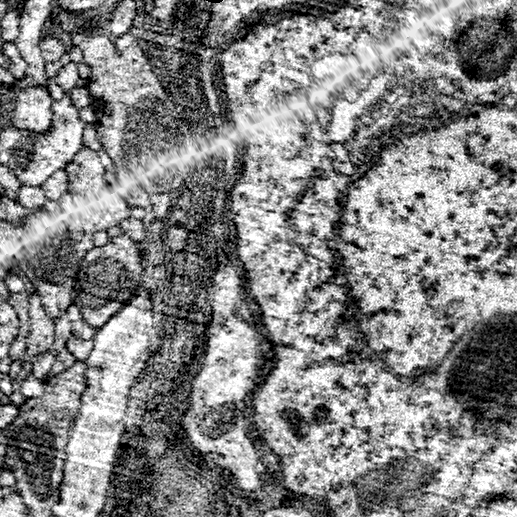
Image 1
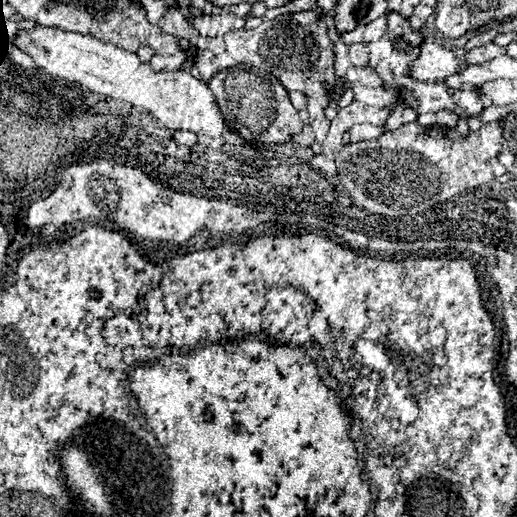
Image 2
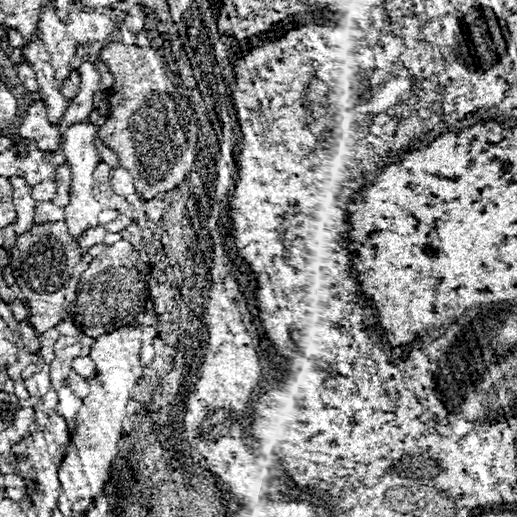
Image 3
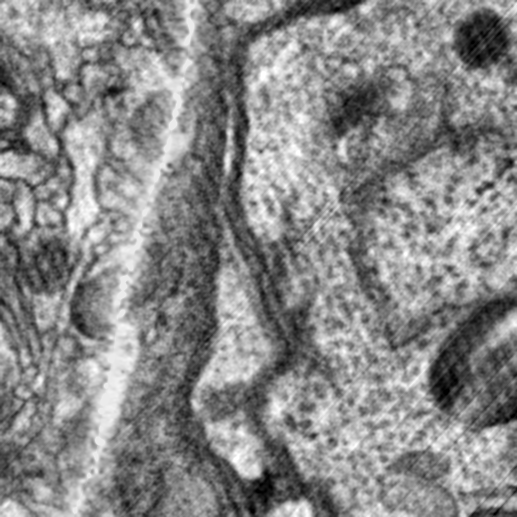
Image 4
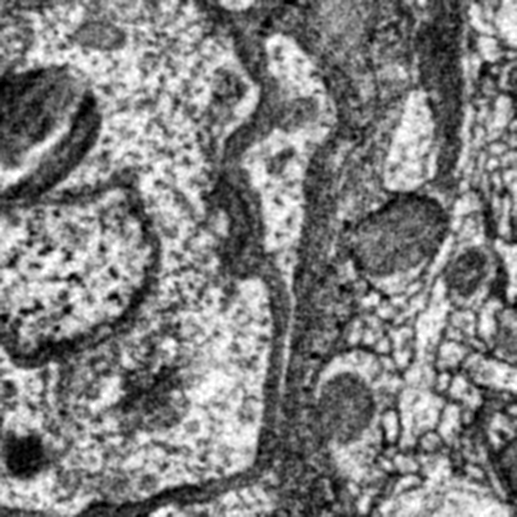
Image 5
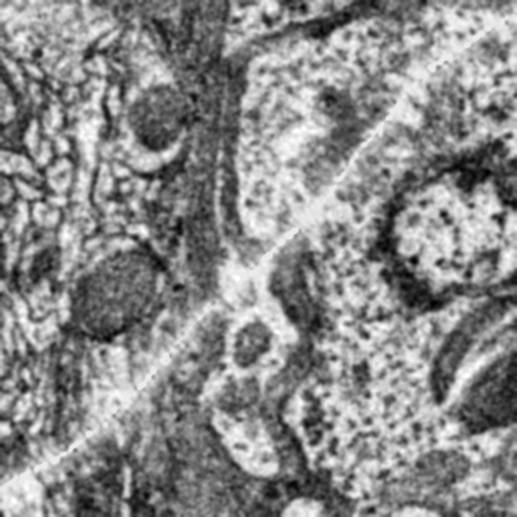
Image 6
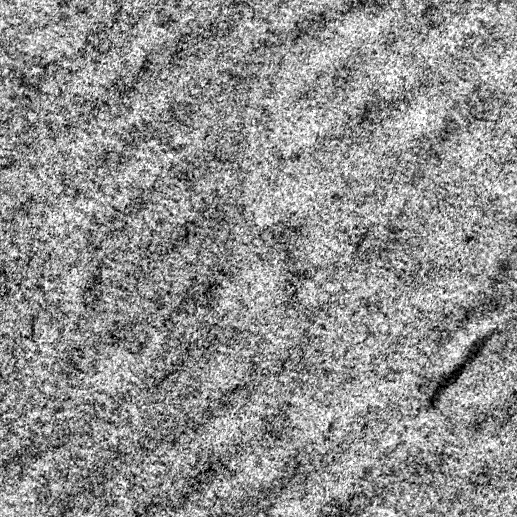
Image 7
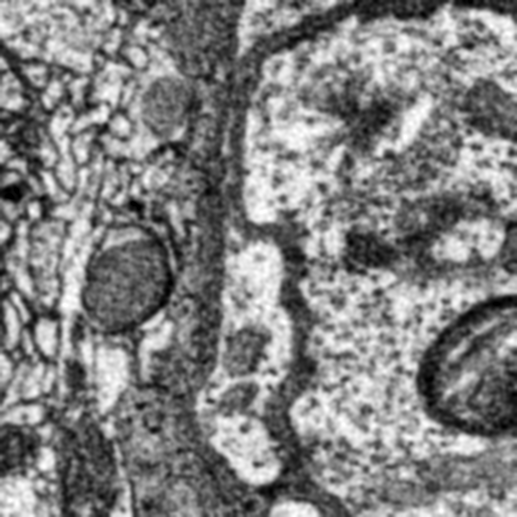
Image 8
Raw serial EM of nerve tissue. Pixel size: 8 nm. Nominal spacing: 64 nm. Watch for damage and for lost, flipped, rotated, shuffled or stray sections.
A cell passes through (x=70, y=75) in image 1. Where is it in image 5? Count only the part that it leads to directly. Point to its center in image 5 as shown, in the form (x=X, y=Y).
(x=430, y=441)

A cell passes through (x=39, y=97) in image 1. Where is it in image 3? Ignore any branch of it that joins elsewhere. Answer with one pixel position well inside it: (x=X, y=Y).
(x=35, y=127)

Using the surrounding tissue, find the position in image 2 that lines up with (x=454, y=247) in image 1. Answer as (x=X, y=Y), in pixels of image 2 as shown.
(x=240, y=445)

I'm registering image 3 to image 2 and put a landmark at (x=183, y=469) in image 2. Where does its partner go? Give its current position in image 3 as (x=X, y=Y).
(x=479, y=297)

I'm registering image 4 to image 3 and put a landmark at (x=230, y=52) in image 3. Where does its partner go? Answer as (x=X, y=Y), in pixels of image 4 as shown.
(x=233, y=36)

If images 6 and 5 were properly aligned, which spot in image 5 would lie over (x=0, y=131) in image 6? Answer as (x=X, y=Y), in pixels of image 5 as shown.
(x=502, y=406)

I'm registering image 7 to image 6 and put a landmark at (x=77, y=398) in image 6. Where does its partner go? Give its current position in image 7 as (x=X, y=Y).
(x=84, y=391)

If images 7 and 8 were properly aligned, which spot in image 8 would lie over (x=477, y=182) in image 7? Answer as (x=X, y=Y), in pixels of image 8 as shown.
(x=477, y=182)

